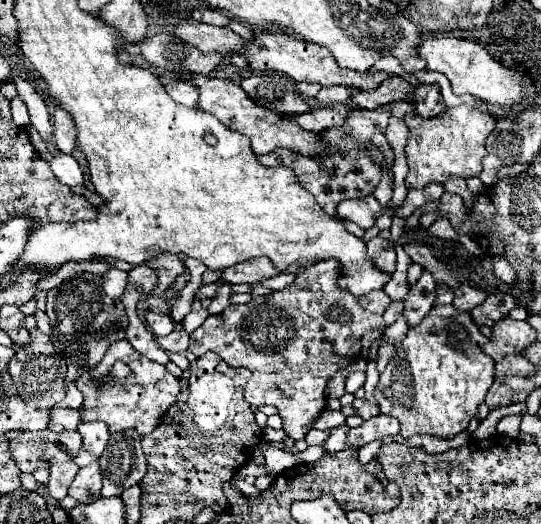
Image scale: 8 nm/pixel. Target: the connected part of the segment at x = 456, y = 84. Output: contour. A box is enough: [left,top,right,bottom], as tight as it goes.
[417,39,521,107]

